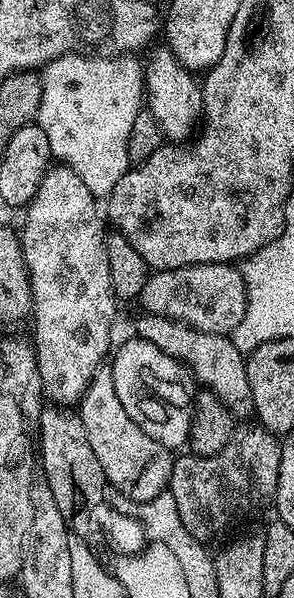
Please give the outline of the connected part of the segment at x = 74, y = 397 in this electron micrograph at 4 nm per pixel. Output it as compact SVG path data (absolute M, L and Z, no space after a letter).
M52 166L46 171L40 182L40 190L36 190L24 215L26 221L22 228L20 227L20 239L24 262L30 271L34 299L32 349L38 359L42 391L47 401L60 406L74 406L81 401L86 387L90 385L99 368L103 367L105 360L102 359L106 355L107 359L112 352L110 331L114 328L116 297L112 290L112 278L108 274L108 228L104 223L99 201L92 194L92 190L88 190L88 186L80 182L80 174L65 166Z

